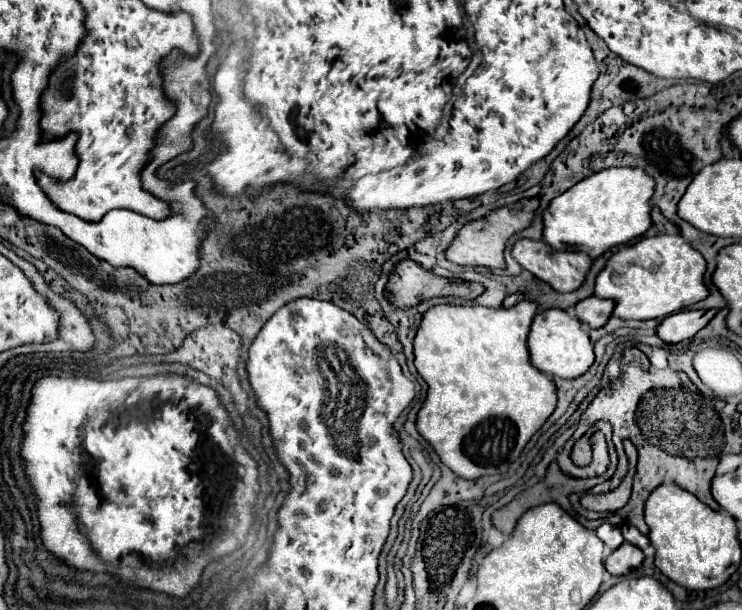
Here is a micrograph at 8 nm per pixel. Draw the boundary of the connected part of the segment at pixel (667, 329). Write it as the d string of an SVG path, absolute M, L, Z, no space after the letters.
M682 310L678 314L672 314L662 320L658 328L658 336L666 344L676 344L682 340L692 338L698 330L702 330L718 310Z

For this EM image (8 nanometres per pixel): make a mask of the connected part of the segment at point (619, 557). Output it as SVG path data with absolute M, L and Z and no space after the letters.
M624 542L620 548L616 548L604 562L606 570L612 574L612 576L624 576L632 570L636 570L644 560L644 552L628 542Z

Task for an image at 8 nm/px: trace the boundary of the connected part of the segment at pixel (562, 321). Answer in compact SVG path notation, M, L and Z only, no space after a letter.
M550 308L536 314L528 334L528 350L530 350L532 364L540 372L560 376L560 378L578 378L594 362L592 344L588 332L582 328L582 322L560 308Z

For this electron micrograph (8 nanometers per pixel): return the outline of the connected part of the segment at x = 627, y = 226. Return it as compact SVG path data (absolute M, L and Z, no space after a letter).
M642 168L600 170L550 202L544 210L544 240L554 250L586 252L596 260L612 246L626 244L652 226L652 192L654 180Z

